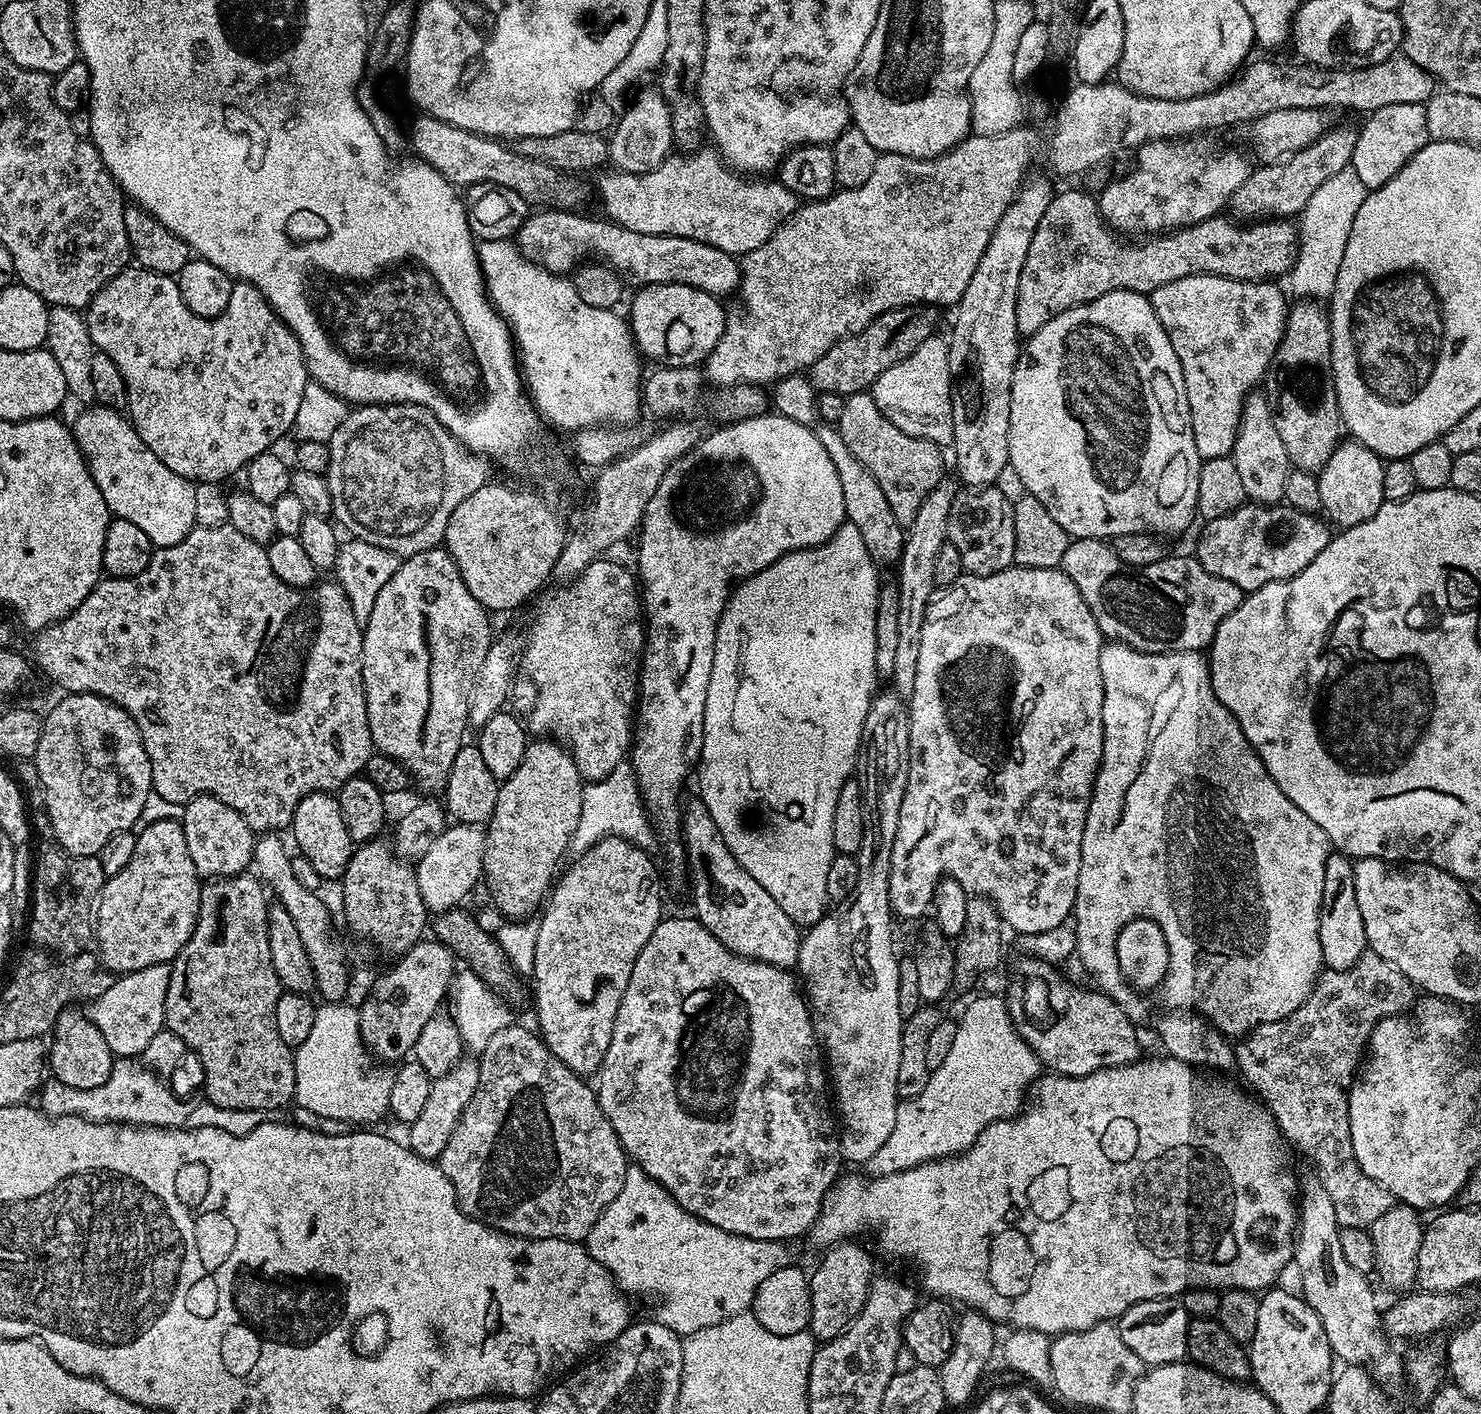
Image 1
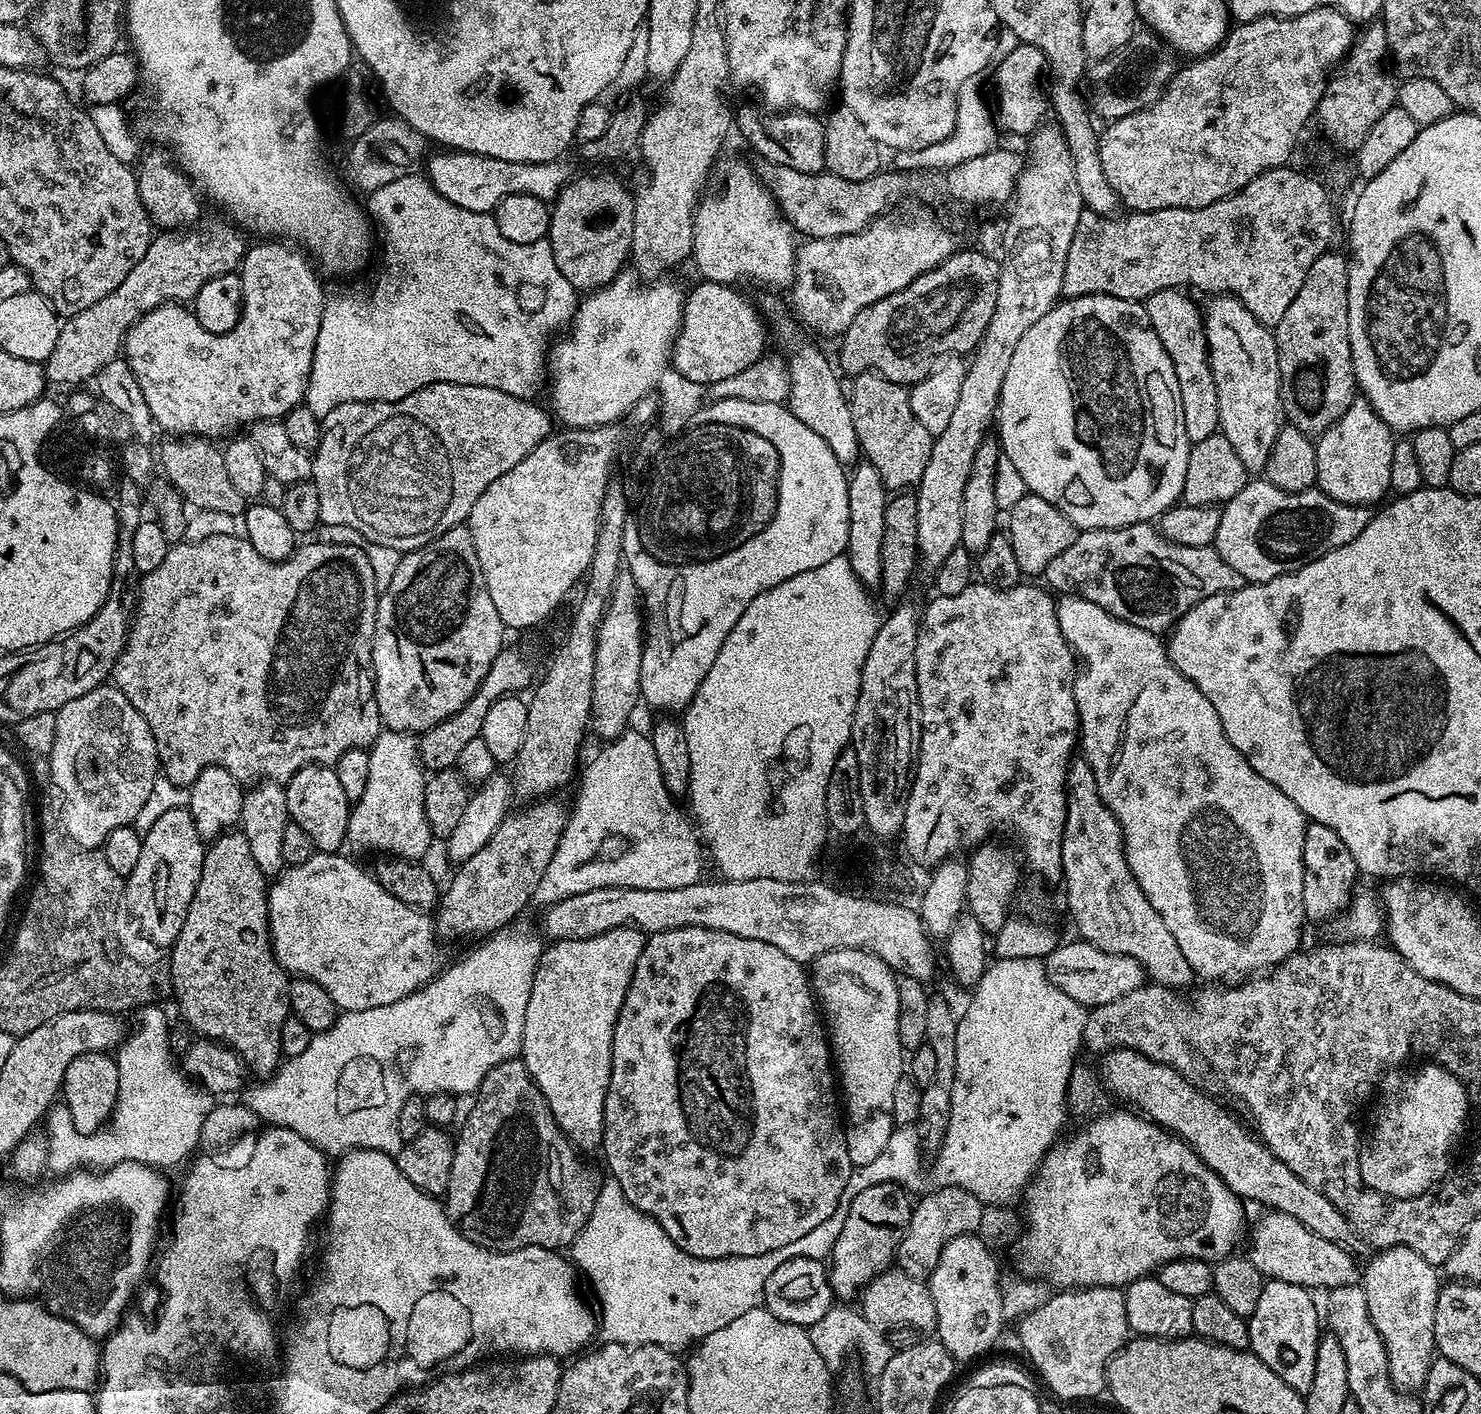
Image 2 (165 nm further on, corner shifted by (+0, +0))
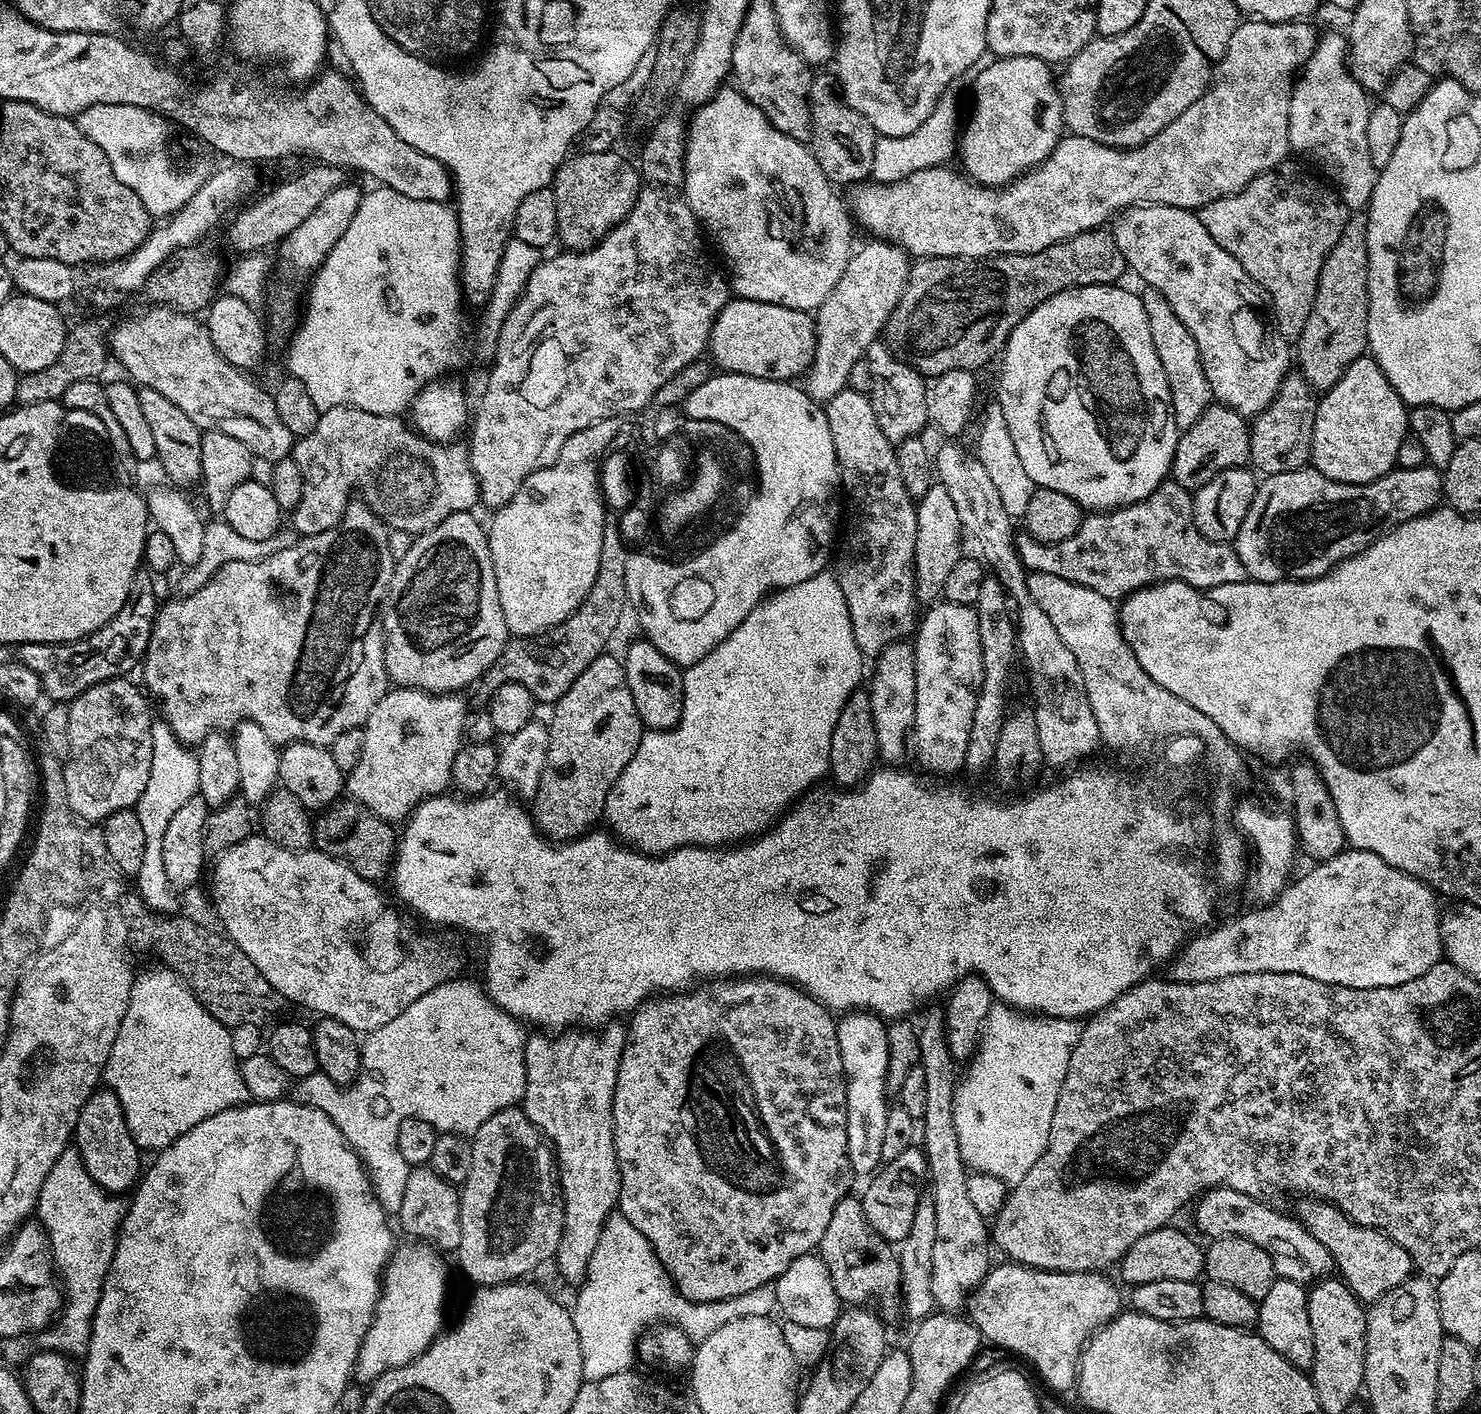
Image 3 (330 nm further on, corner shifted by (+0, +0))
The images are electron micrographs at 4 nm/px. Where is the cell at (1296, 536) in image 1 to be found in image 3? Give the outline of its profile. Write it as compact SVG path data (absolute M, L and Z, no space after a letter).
M1311 466L1286 470L1282 474L1264 476L1257 483L1254 502L1250 502L1250 510L1246 510L1246 518L1242 521L1242 530L1238 530L1234 547L1238 558L1242 558L1242 566L1246 566L1249 577L1253 580L1313 580L1326 574L1346 558L1366 550L1396 525L1432 511L1441 503L1443 495L1444 478L1441 469L1431 466L1395 467L1382 478L1365 484L1331 480Z

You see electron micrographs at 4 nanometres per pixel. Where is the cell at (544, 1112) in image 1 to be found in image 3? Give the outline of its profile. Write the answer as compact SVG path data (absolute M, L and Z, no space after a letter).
M523 1107L507 1108L482 1122L478 1130L471 1137L472 1153L470 1154L470 1174L466 1174L464 1183L459 1185L460 1194L460 1245L454 1250L454 1256L460 1259L460 1268L473 1280L476 1286L491 1286L494 1284L507 1284L519 1281L527 1272L535 1270L539 1264L544 1264L555 1257L558 1250L558 1242L562 1238L562 1226L564 1225L564 1200L560 1197L558 1183L558 1165L554 1159L553 1149L547 1140L540 1135L540 1131L532 1125L530 1118L524 1113Z

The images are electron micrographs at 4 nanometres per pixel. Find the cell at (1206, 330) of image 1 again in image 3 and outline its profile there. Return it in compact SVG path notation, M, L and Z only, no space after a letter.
M1145 287L1143 291L1139 297L1146 310L1146 322L1150 322L1150 338L1154 342L1154 350L1158 350L1158 362L1162 362L1162 370L1166 370L1174 422L1177 429L1183 430L1194 426L1194 422L1198 422L1209 404L1213 403L1210 382L1206 382L1206 370L1202 370L1198 342L1194 342L1194 334L1182 326L1182 318L1174 314L1174 306L1170 306L1170 302L1166 302L1158 290Z

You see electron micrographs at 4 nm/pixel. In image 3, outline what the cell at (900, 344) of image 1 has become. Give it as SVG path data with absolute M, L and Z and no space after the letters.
M1095 228L1093 232L1083 232L1069 240L1058 242L1054 246L1046 246L1046 250L1038 250L1031 256L986 256L983 260L963 260L962 258L942 258L941 256L929 256L915 261L908 269L908 281L902 290L902 298L898 298L898 306L890 314L890 318L884 323L882 339L888 345L888 349L898 359L905 360L908 365L916 369L925 378L935 378L946 374L946 370L970 370L976 372L984 368L992 359L995 361L1001 355L1002 349L1008 343L1008 336L1042 302L1054 298L1054 294L1064 292L1067 288L1081 288L1082 286L1094 286L1095 284L1116 284L1126 273L1126 265L1122 258L1122 250L1118 250L1118 242L1114 242L1111 231L1104 228Z

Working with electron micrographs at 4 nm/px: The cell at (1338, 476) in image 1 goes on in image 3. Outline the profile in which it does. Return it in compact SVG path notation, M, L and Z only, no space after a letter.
M1368 354L1358 357L1346 366L1346 374L1342 374L1342 378L1338 378L1338 382L1319 397L1314 418L1311 467L1326 474L1326 478L1347 484L1365 484L1382 478L1396 467L1398 446L1402 438L1409 435L1409 411L1409 405L1396 393L1394 386L1390 386L1378 362Z

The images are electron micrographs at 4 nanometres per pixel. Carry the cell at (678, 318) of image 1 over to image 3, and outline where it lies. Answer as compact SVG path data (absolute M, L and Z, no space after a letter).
M739 298L729 299L718 314L707 347L713 365L720 372L789 382L808 371L815 349L816 321L809 313L790 306Z

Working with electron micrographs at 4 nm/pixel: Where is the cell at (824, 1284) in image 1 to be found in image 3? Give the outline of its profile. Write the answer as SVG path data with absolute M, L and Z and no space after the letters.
M911 1148L910 1150L905 1150L902 1154L898 1154L898 1158L887 1161L867 1181L868 1189L865 1190L864 1196L860 1200L860 1205L864 1211L864 1217L866 1222L874 1231L877 1232L882 1239L889 1242L899 1242L906 1238L906 1234L910 1234L910 1226L914 1223L914 1210L918 1206L922 1195L922 1189L920 1187L925 1187L926 1177L929 1175L928 1170L928 1160L925 1158L923 1151L920 1148Z

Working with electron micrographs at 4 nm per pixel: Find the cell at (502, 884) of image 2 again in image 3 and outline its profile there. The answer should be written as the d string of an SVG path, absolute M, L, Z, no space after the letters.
M610 654L600 655L582 672L573 685L559 698L554 704L556 713L553 714L552 720L548 724L548 733L550 734L550 746L546 750L546 766L542 766L542 782L538 782L538 790L530 804L532 819L536 821L536 827L553 842L563 842L566 840L574 840L584 835L585 832L595 829L596 823L601 823L604 807L606 806L606 798L610 794L610 790L614 786L614 782L618 782L618 774L622 774L622 770L626 770L626 762L630 762L630 758L634 758L634 750L638 750L638 742L644 737L645 727L640 720L638 710L634 707L634 697L630 694L630 686L626 686L626 674L624 673L624 665L619 655L610 656Z

